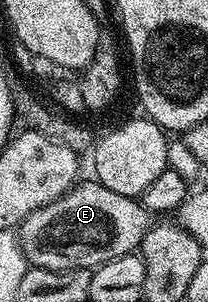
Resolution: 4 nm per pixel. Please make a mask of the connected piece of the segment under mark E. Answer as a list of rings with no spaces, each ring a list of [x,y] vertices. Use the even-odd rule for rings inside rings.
[[[99,181],[83,182],[59,196],[59,200],[31,212],[31,216],[21,222],[19,241],[30,267],[92,271],[140,247],[151,225],[149,211],[138,199],[119,196],[119,192],[103,188]]]

